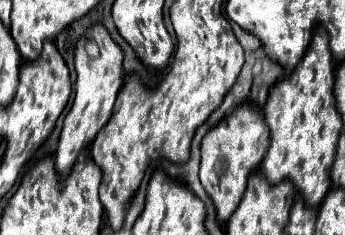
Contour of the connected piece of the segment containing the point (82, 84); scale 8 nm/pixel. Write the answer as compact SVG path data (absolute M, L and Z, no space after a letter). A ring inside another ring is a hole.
M104 25L90 27L84 33L84 37L78 41L78 45L76 45L76 73L78 73L76 95L74 95L72 109L70 109L70 113L64 119L64 127L62 127L62 135L60 135L60 141L58 141L58 151L56 151L56 171L58 171L60 179L66 179L70 175L78 153L88 143L92 143L96 139L98 131L110 121L116 95L118 95L118 91L124 85L122 59L124 59L122 49L114 43L114 39L104 29ZM88 41L98 43L98 47L100 47L98 57L90 57L88 55L88 51L86 51L86 43Z

